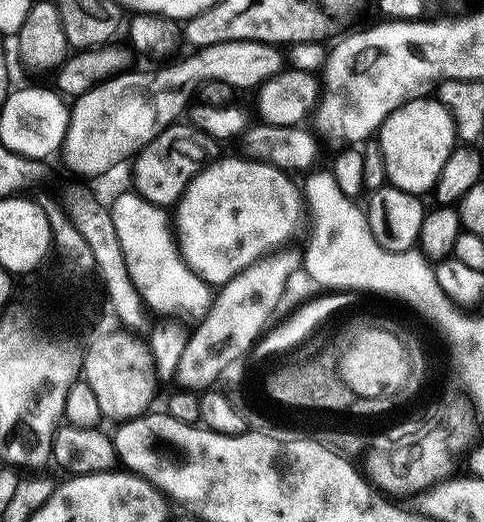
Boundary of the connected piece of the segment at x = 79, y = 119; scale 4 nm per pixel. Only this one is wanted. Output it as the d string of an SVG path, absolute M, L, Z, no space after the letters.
M222 41L218 45L195 48L188 54L192 55L172 61L177 63L169 62L167 65L157 66L160 67L157 71L129 69L124 74L115 75L112 79L91 87L86 93L75 96L70 107L69 127L66 129L62 146L65 165L76 175L104 175L111 167L118 166L123 159L131 160L136 152L141 151L150 141L154 141L158 133L177 122L187 112L194 96L204 84L222 81L237 92L251 92L286 67L285 58L277 46L258 41Z

